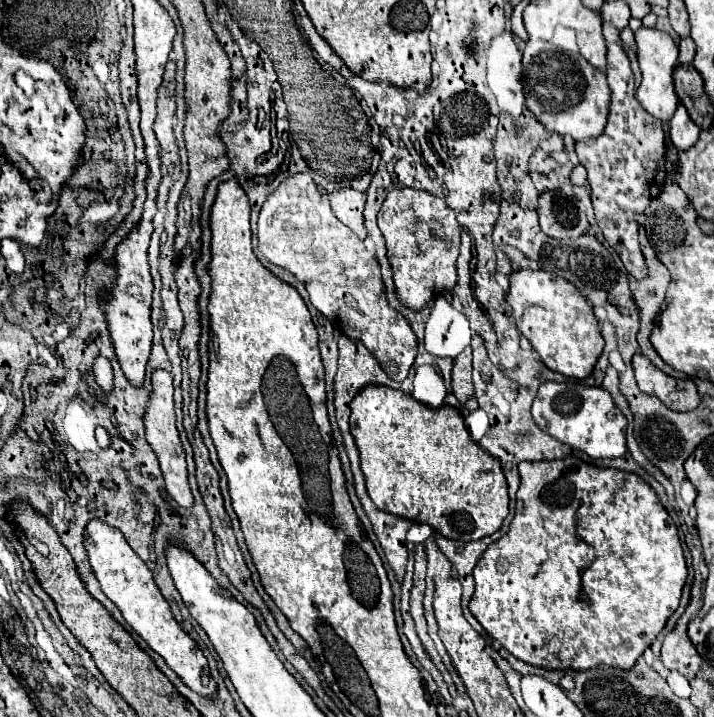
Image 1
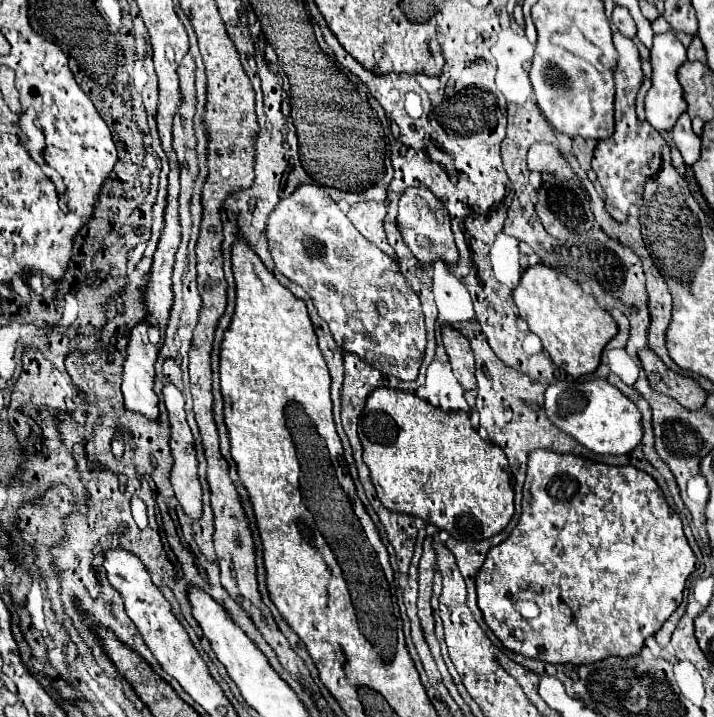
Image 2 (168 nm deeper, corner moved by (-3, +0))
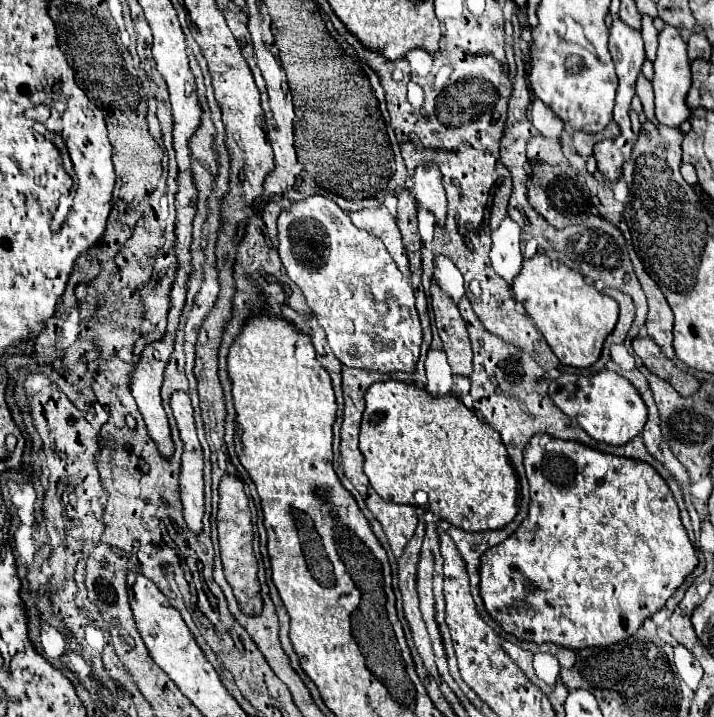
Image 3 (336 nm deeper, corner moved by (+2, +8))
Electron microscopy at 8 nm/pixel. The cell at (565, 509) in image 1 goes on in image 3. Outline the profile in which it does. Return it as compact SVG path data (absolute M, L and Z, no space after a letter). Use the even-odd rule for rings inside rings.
M536 434L528 442L528 446L524 450L524 466L526 466L526 476L530 482L530 496L532 496L530 514L522 522L522 526L518 528L516 534L508 536L502 544L490 548L482 558L480 594L482 594L482 600L486 604L486 610L508 634L516 634L518 638L526 638L532 642L554 642L558 646L576 650L576 648L590 648L590 646L606 646L606 644L620 642L620 640L628 638L630 634L634 634L642 626L646 616L658 612L666 604L666 600L674 594L674 590L698 566L696 550L694 550L692 542L688 540L688 534L682 526L678 506L674 502L674 496L672 496L668 484L650 464L646 464L642 460L604 454L604 452L588 448L580 442L558 440L558 438L552 438L548 434Z

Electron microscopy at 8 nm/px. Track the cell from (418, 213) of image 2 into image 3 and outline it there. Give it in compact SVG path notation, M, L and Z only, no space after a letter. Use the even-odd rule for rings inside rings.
M420 164L416 166L416 184L414 184L414 198L418 200L418 206L428 208L438 224L444 224L446 220L446 190L442 186L440 170L432 164Z

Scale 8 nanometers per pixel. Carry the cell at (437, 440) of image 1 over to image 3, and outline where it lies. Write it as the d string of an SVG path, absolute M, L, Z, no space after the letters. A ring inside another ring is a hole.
M396 380L372 384L368 388L368 392L366 392L366 410L364 410L364 418L362 418L362 426L360 426L360 452L366 458L366 462L364 462L366 476L368 476L370 484L372 484L372 488L384 500L390 500L390 502L396 502L396 504L414 504L414 492L416 490L424 490L428 494L428 508L430 508L430 512L438 514L442 520L446 520L452 526L462 528L466 532L484 532L484 530L494 530L494 528L500 530L508 522L512 522L516 518L516 514L518 514L518 504L516 504L516 498L518 498L518 478L516 478L516 472L514 472L514 468L510 464L510 458L508 458L508 452L506 452L506 448L502 444L500 434L492 426L488 426L482 420L478 420L476 414L472 410L468 410L452 394L432 396L424 388L416 388L412 384L404 384L404 382L396 382Z

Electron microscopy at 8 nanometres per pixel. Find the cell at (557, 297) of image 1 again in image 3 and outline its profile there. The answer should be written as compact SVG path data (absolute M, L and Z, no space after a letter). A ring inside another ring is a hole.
M534 254L530 260L524 260L512 290L562 364L588 368L600 358L602 344L618 322L618 302L614 298L586 284L580 272L574 272L562 262L556 262L554 268L546 254Z

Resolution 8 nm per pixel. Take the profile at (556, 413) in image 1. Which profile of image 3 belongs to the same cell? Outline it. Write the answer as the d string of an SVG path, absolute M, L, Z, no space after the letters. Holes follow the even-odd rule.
M602 370L594 376L580 376L580 374L562 374L550 384L550 398L554 404L570 416L586 434L594 440L622 446L638 436L648 420L648 408L640 396L640 392L620 374L612 370Z

